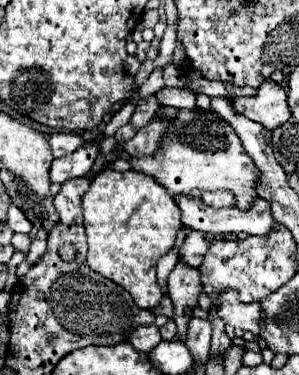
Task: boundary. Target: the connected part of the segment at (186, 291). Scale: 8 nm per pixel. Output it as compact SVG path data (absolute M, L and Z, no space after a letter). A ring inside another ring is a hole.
M177 264L167 280L167 296L173 302L177 338L187 338L187 324L191 320L191 312L197 306L197 298L201 294L201 280L197 268L187 268L185 264Z

